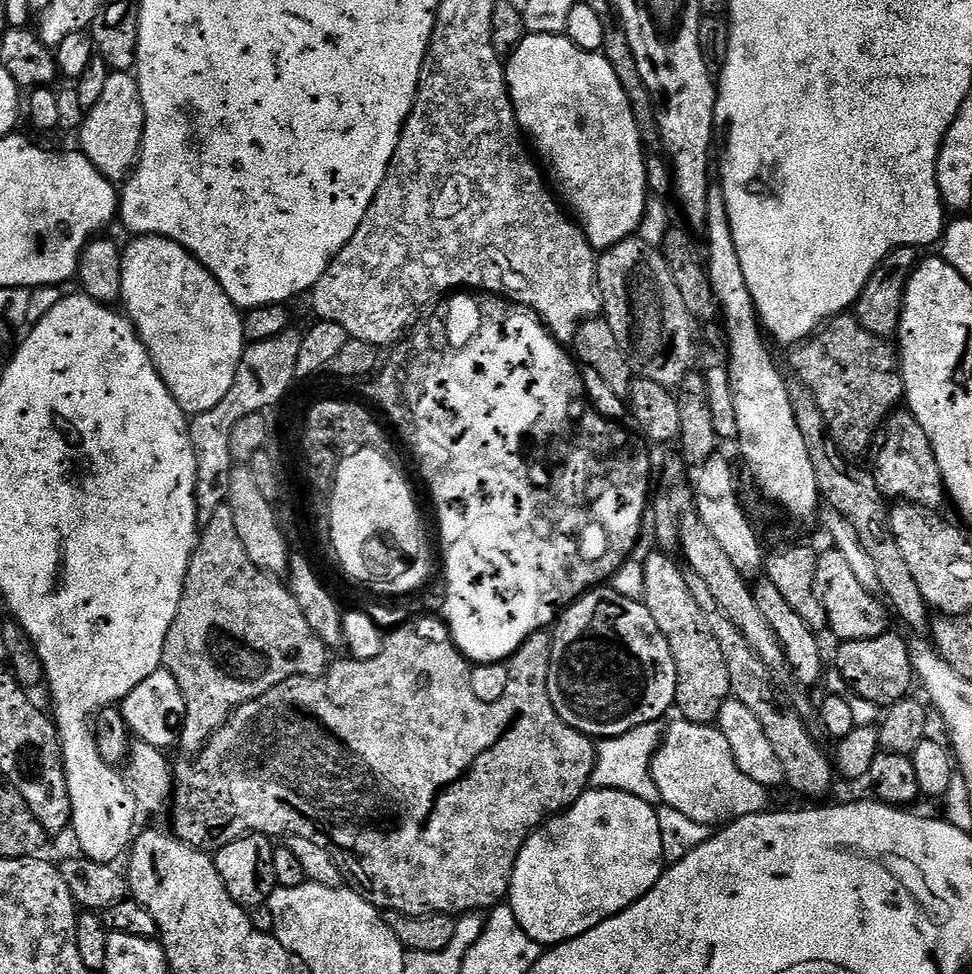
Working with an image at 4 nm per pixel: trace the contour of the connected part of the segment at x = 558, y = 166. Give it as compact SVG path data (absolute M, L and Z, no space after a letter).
M528 34L525 35L523 42L512 51L511 56L507 57L504 77L508 83L508 93L512 99L512 105L516 111L516 123L530 137L531 147L534 149L535 155L542 161L542 164L542 159L544 159L545 165L543 164L543 167L546 169L547 179L550 181L555 195L574 213L574 219L583 230L584 236L590 242L590 246L597 250L603 250L614 246L618 242L635 237L640 231L642 214L647 208L650 197L648 179L646 178L646 162L644 161L646 145L640 138L640 131L636 125L630 102L624 93L622 82L618 82L618 74L614 74L614 66L610 66L610 62L600 52L582 50L573 40L569 40L567 35Z

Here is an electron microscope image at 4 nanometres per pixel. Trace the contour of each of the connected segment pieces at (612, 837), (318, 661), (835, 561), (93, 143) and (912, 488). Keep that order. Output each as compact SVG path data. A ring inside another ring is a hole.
M609 788L583 792L571 808L540 825L518 854L506 900L522 930L541 946L555 946L578 938L594 926L614 918L642 898L660 881L666 867L658 811L642 798Z
M220 536L199 537L196 553L188 563L180 609L170 626L170 634L166 634L162 666L174 674L174 682L178 682L178 690L182 690L186 702L179 747L192 752L188 754L199 754L241 704L295 676L323 676L330 667L330 649L310 630L310 622L306 622L306 614L302 614L302 606L298 606L292 589L277 577L255 568L242 550L235 551L224 552ZM207 560L216 560L212 569L208 569Z
M828 546L825 552L821 551L818 555L816 591L819 592L820 601L826 610L828 628L837 636L837 641L878 638L883 632L889 631L890 612L885 601L876 592L866 590L862 582L858 582L854 570L835 546Z
M112 72L108 75L102 98L98 98L94 107L87 109L78 136L79 151L90 158L90 162L94 162L106 179L120 182L131 173L140 158L140 147L144 141L144 107L140 87L136 85L136 77L132 72Z
M900 410L888 417L882 428L882 440L883 436L884 445L876 456L874 467L880 493L886 498L897 496L897 501L919 504L922 508L939 509L939 504L946 500L944 479L938 470L930 438L926 438L926 430L922 430L922 426L918 426L918 422L907 411Z

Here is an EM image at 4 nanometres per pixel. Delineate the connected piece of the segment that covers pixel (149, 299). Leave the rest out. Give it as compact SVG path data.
M139 236L130 242L125 247L122 270L120 300L125 304L125 313L151 354L159 376L166 382L185 415L193 416L212 410L230 392L244 357L248 343L244 336L243 315L212 272L180 244L165 236Z

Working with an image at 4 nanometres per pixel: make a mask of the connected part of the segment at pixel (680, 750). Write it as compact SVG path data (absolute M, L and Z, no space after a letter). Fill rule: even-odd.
M676 718L672 725L667 725L664 741L652 759L652 777L661 801L686 814L686 818L694 818L694 822L727 826L734 820L757 816L770 808L769 789L742 772L736 764L730 742L726 742L726 734L710 724L695 724Z

